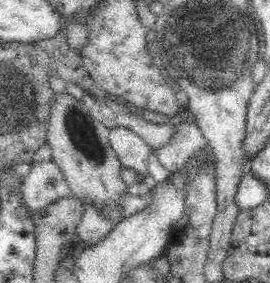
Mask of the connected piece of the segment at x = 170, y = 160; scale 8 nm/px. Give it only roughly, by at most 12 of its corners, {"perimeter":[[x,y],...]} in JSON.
{"perimeter":[[195,116],[156,149],[158,162],[175,173],[208,142]]}

